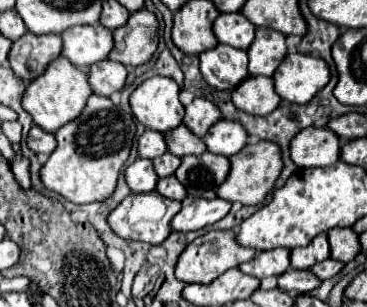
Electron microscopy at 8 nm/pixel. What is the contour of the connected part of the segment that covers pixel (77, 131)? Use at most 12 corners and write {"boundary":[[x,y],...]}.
{"boundary":[[91,95],[63,125],[41,183],[105,201],[135,137],[131,113]]}

